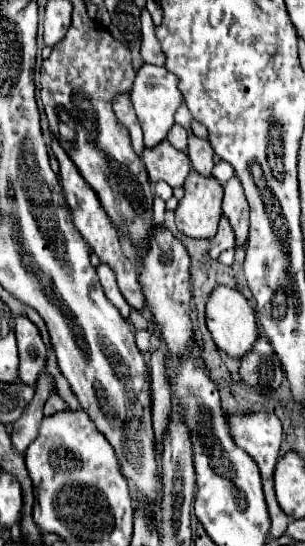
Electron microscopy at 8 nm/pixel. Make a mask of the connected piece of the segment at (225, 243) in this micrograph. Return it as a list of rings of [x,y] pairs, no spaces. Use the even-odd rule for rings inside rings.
[[[221,219],[221,221],[219,221],[219,231],[217,231],[217,235],[211,239],[209,255],[211,255],[213,259],[217,259],[221,251],[225,251],[225,249],[235,249],[235,247],[237,247],[237,245],[235,245],[233,227],[231,227],[231,223],[229,223],[227,219]]]

